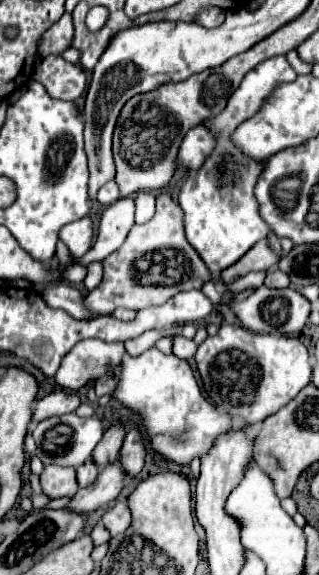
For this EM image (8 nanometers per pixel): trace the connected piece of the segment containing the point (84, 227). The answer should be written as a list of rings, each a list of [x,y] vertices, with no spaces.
[[[84,217],[80,221],[64,225],[60,229],[60,239],[66,243],[66,247],[74,257],[82,257],[86,251],[92,249],[92,241],[94,241],[92,219]]]

